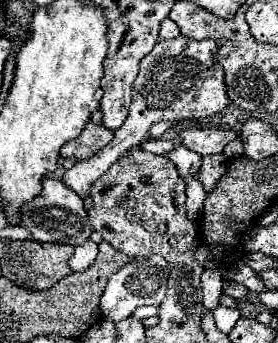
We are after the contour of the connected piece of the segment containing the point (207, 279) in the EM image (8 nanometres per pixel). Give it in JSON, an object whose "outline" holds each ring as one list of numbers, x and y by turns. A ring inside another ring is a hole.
{"outline":[[209,268,209,270,203,270,203,276,201,276,201,288,203,288,203,296,205,296,205,308,209,312,213,312,217,306,219,306,219,296,221,296,221,274,217,268]]}

